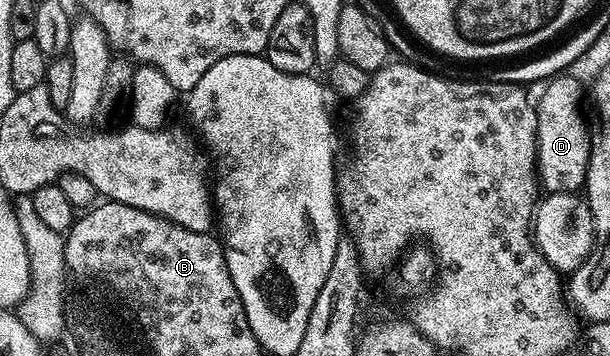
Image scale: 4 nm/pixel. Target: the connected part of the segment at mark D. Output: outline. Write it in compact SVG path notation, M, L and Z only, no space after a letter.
M558 75L544 86L541 98L536 98L537 111L537 179L546 194L577 193L585 184L589 166L589 147L591 144L591 125L581 114L581 85L570 75Z

